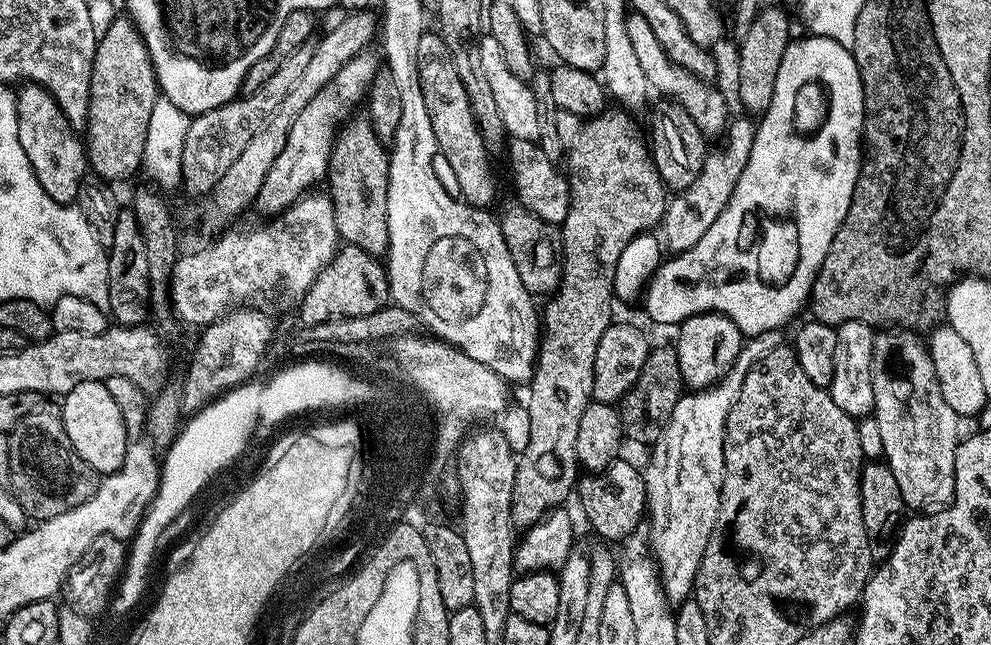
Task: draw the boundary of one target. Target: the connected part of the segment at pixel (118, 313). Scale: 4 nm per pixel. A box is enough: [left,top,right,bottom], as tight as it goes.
[108,210,152,328]

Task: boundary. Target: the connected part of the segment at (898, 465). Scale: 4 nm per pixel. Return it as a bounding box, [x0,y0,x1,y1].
[872,330,959,512]

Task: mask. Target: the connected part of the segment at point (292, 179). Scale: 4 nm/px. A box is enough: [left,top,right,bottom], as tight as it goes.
[255,50,378,214]

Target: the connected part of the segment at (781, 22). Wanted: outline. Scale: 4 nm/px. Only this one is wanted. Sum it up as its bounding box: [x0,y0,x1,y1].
[736,7,793,114]

